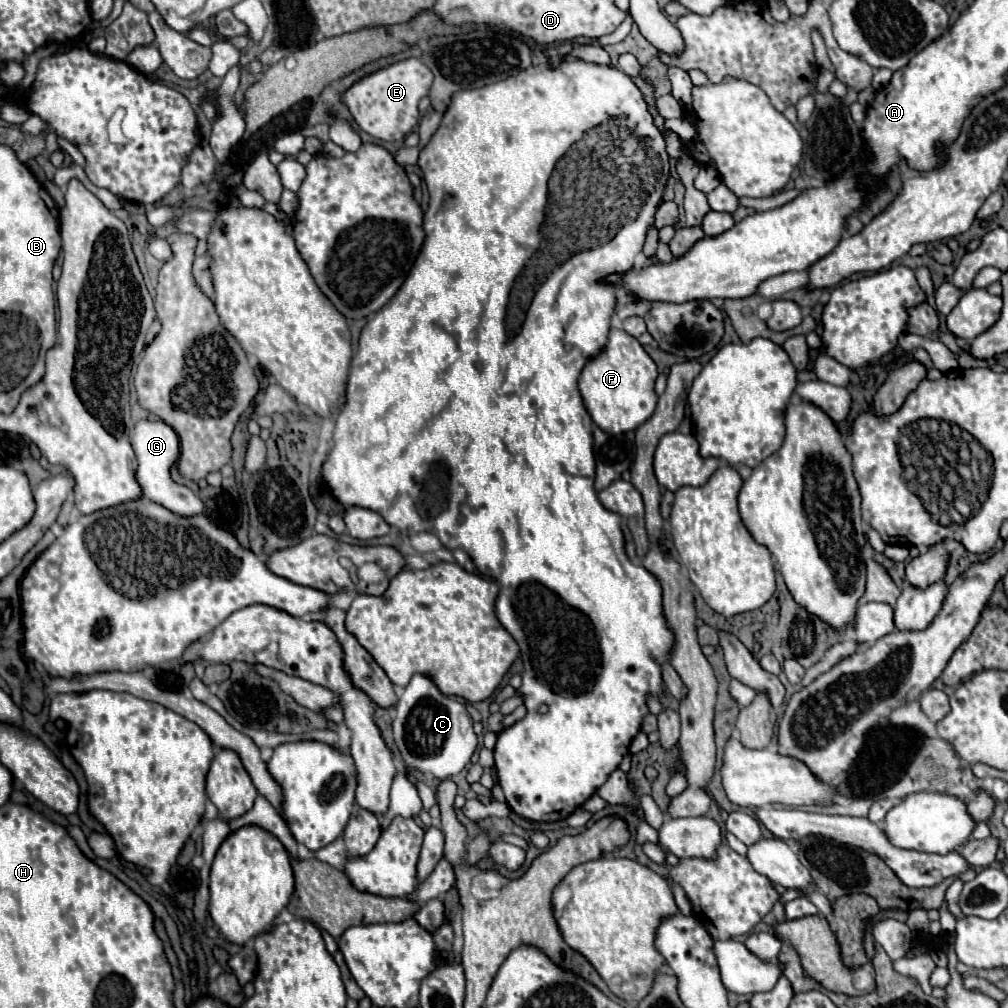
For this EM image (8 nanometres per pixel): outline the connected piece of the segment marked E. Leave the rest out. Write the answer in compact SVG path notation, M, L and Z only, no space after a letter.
M405 58L401 62L393 62L377 72L371 72L363 78L359 78L357 82L353 82L345 92L341 92L341 102L349 108L353 120L357 122L357 126L367 132L369 136L377 138L377 140L403 140L411 130L413 126L417 124L419 120L419 100L423 96L427 96L429 88L431 88L431 82L433 82L433 76L431 76L431 70L429 68L423 68L423 64L417 60L417 58Z

